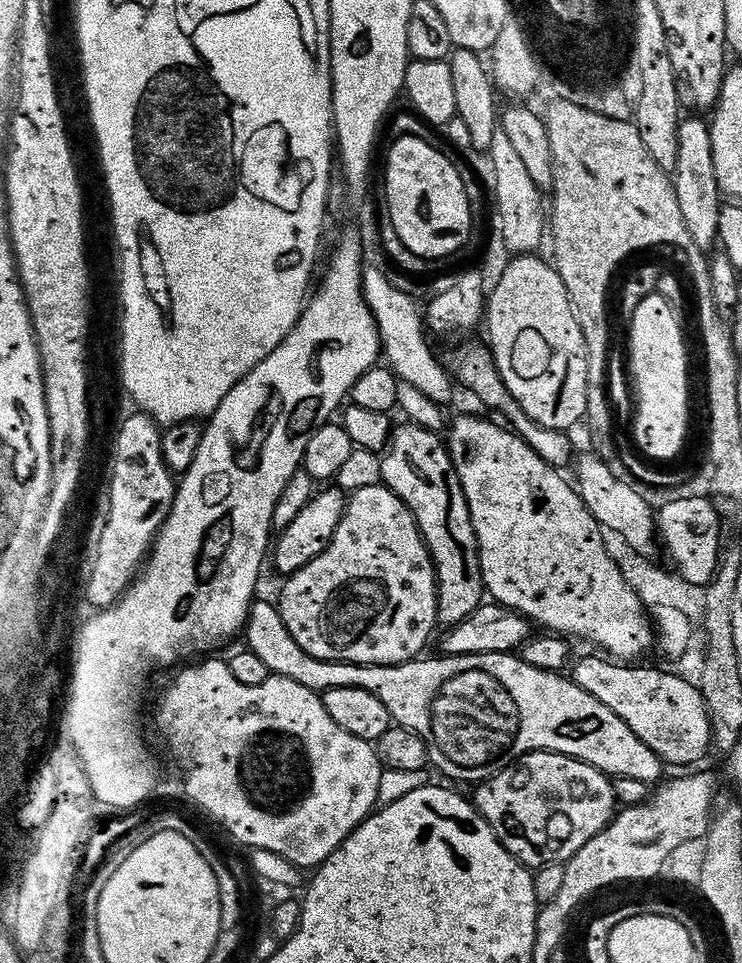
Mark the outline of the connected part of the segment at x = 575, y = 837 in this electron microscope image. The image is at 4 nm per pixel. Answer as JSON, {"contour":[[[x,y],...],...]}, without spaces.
{"contour":[[[528,752],[488,779],[479,781],[475,788],[476,793],[471,793],[470,799],[500,839],[500,845],[532,870],[544,864],[564,864],[607,826],[618,808],[612,780],[605,773],[584,760],[575,760],[561,752]]]}

